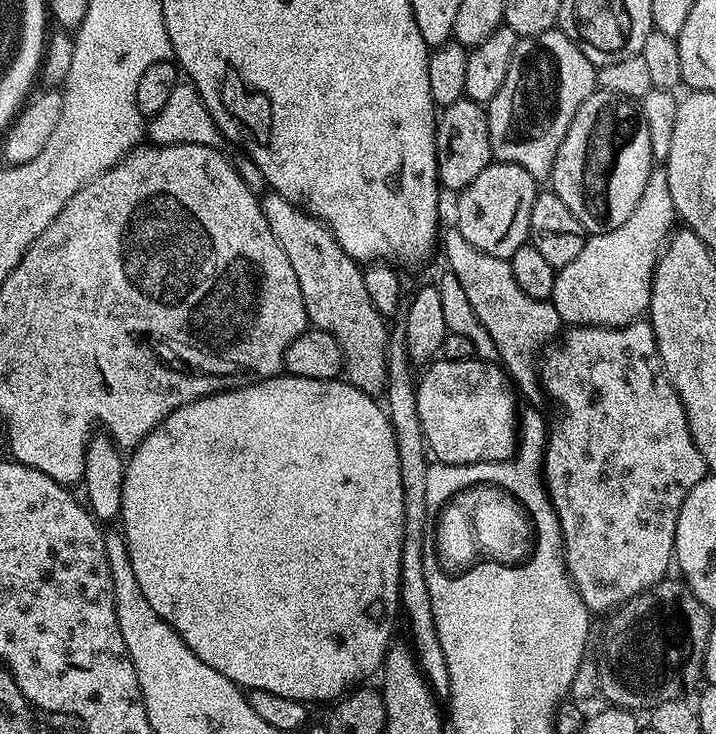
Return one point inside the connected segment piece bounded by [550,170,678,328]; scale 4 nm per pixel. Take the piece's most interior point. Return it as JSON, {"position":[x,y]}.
{"position":[608,286]}

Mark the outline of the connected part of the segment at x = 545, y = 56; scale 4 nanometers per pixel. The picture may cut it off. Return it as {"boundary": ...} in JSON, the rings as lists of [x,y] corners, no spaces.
{"boundary":[[[559,30],[517,39],[516,49],[510,58],[510,70],[506,70],[506,82],[502,82],[502,90],[498,90],[498,94],[494,94],[494,98],[486,106],[488,125],[490,126],[490,146],[492,147],[493,157],[497,161],[506,164],[522,166],[522,170],[526,170],[526,174],[533,176],[537,182],[547,181],[552,175],[552,167],[554,166],[554,158],[558,154],[558,146],[562,146],[562,138],[566,138],[566,130],[570,130],[570,122],[574,118],[578,106],[582,106],[582,102],[586,102],[586,98],[590,98],[590,94],[597,91],[596,69],[597,65],[592,64],[586,58],[586,54],[582,54],[582,50],[578,50],[578,46],[574,46],[574,42],[570,38],[566,38],[566,34]]]}

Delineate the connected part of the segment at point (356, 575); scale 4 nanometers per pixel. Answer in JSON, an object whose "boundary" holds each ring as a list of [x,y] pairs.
{"boundary":[[[281,374],[271,376],[265,380],[259,380],[256,384],[247,384],[241,388],[231,388],[225,392],[215,392],[209,396],[198,398],[178,410],[174,410],[163,422],[137,448],[131,449],[124,465],[124,481],[122,482],[122,506],[120,507],[119,523],[122,525],[124,541],[130,554],[130,566],[134,566],[134,578],[138,578],[138,590],[142,590],[146,602],[154,606],[154,614],[167,620],[194,650],[206,666],[214,666],[218,674],[226,674],[230,682],[240,685],[241,689],[270,690],[270,694],[279,694],[282,698],[294,698],[303,700],[309,706],[315,706],[319,700],[335,701],[345,695],[349,690],[363,685],[367,676],[372,676],[381,671],[384,658],[393,643],[392,631],[396,628],[396,616],[401,615],[400,610],[400,567],[402,566],[402,554],[404,553],[404,495],[402,494],[402,470],[398,462],[398,446],[394,438],[392,424],[388,421],[388,413],[382,407],[381,401],[375,396],[367,396],[362,390],[358,390],[353,384],[343,379],[319,380],[318,378],[302,378],[301,376],[290,376]]]}

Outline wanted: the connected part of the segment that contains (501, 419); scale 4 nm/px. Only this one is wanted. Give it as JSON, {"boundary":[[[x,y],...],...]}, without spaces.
{"boundary":[[[437,358],[419,373],[416,380],[418,418],[424,431],[426,447],[442,464],[477,464],[487,460],[511,460],[518,448],[516,424],[517,393],[499,363],[487,364],[481,358],[446,360]]]}

